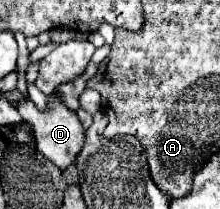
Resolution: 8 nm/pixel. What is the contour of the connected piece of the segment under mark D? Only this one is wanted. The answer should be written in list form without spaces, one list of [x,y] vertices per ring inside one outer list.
[[[52,99],[52,111],[48,111],[48,113],[40,113],[32,101],[18,101],[18,111],[20,111],[23,122],[32,125],[34,137],[38,143],[38,151],[46,159],[50,159],[54,165],[58,165],[60,169],[68,169],[84,147],[86,129],[82,127],[78,115],[74,111],[70,111],[62,101],[56,101],[56,99]]]

